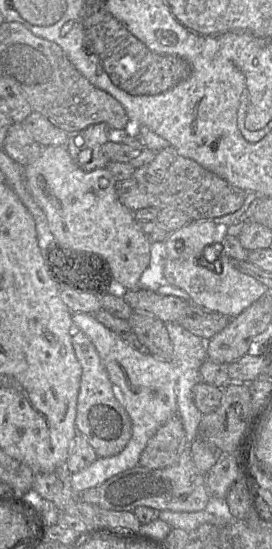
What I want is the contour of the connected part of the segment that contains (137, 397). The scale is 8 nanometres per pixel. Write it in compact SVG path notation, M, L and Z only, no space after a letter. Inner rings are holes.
M84 312L73 313L72 320L76 330L82 331L94 344L113 384L114 393L117 391L122 393L121 404L132 423L132 436L119 454L105 458L99 457L90 466L71 474L73 490L82 493L139 465L141 453L149 439L165 422L176 415L176 373L171 361L161 360L150 353L139 352L99 322L95 315Z

